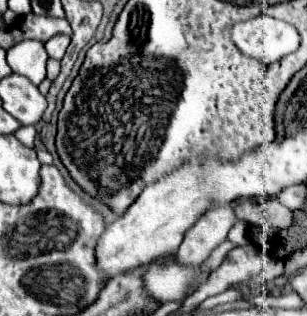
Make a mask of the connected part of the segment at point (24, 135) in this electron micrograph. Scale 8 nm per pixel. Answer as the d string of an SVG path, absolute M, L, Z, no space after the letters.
M22 126L22 128L16 130L16 138L18 138L24 146L34 146L36 128L34 128L34 126Z

